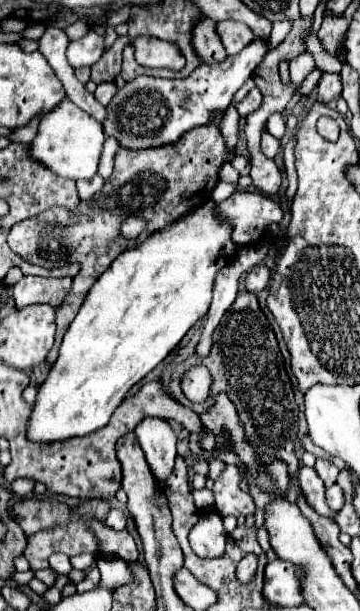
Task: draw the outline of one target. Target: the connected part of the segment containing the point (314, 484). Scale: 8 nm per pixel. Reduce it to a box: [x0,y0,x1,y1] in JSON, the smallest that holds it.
[300,466,336,518]

